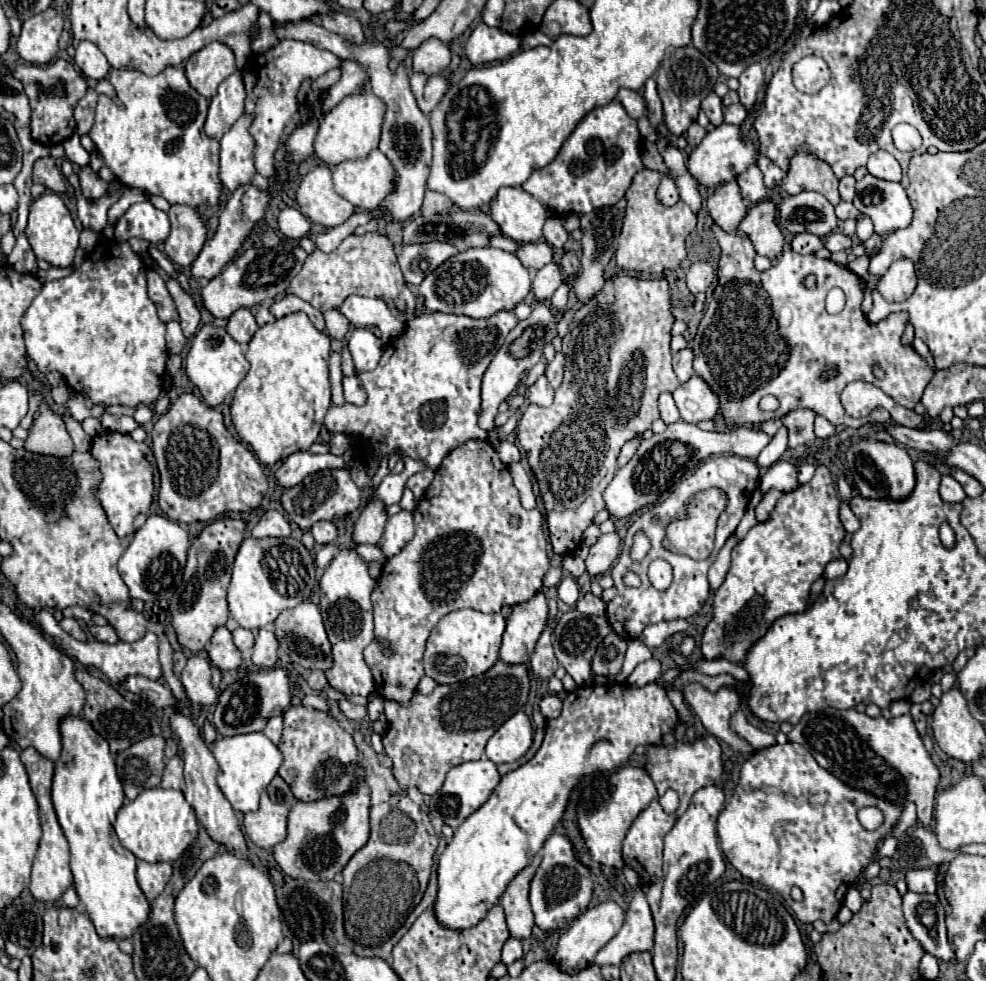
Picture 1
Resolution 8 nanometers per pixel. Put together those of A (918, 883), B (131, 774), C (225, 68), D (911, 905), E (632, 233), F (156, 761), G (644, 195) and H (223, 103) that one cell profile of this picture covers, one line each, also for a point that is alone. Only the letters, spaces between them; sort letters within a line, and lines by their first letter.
A
B F
C
D
E G
H

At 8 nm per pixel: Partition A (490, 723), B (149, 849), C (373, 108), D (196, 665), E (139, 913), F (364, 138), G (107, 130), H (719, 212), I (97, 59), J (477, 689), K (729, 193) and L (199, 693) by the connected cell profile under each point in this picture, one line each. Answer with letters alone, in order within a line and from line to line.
A J
B
C F
D L
E
G
H K
I

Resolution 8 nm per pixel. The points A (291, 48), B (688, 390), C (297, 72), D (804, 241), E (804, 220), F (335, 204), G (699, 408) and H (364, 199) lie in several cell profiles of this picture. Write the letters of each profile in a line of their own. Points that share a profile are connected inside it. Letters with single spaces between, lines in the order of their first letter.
A C
B G
D
E
F
H

